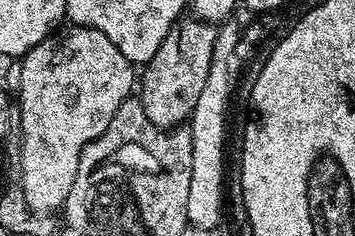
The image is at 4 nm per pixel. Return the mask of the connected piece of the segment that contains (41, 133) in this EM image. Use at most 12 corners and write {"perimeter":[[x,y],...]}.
{"perimeter":[[61,26],[19,61],[26,206],[63,209],[138,72]]}

